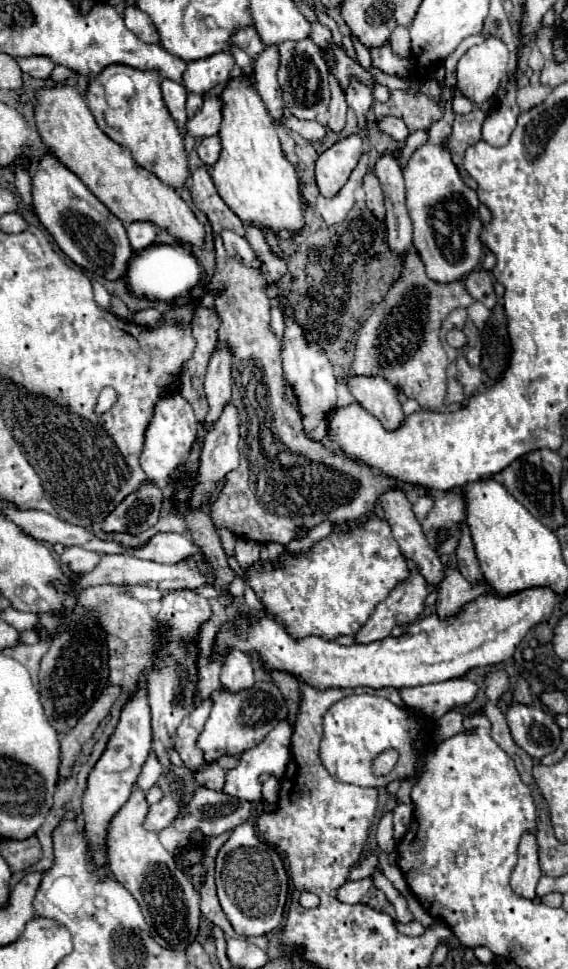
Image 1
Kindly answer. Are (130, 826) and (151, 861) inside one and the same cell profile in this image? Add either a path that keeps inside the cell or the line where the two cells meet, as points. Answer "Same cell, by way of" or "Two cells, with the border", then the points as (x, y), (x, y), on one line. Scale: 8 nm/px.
Same cell, by way of (134, 847)

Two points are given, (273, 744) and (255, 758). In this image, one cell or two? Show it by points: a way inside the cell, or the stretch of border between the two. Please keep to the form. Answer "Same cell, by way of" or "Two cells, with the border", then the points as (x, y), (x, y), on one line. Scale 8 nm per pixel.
Same cell, by way of (270, 758)

